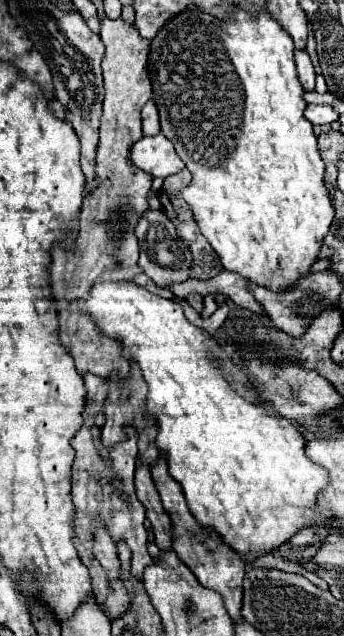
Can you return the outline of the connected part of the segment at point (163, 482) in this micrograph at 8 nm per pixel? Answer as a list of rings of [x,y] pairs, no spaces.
[[[160,453],[158,461],[154,465],[150,465],[150,471],[152,471],[152,479],[160,491],[160,497],[162,497],[162,503],[164,503],[164,509],[166,513],[170,515],[170,521],[172,521],[172,547],[174,551],[178,553],[178,557],[190,567],[190,571],[196,575],[196,579],[222,595],[224,599],[224,605],[230,613],[232,619],[240,619],[240,605],[242,605],[242,579],[244,579],[244,569],[246,565],[242,563],[242,559],[232,553],[226,545],[221,545],[219,550],[209,550],[200,539],[198,539],[198,523],[196,519],[192,517],[192,513],[188,511],[186,507],[186,499],[182,495],[182,489],[178,485],[178,481],[174,481],[168,473],[168,463],[166,463],[166,457]]]

